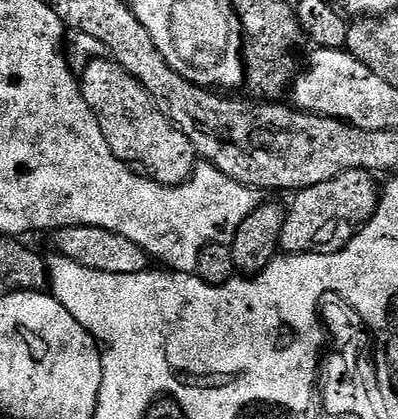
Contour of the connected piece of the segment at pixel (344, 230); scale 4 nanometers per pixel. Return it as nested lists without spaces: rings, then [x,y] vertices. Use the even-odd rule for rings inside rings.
[[[369,170],[341,172],[333,180],[325,180],[325,184],[313,184],[313,188],[305,188],[294,195],[295,198],[287,206],[287,219],[281,231],[280,247],[288,254],[335,254],[349,245],[359,233],[359,227],[365,225],[379,207],[380,183],[375,183],[376,175]]]

